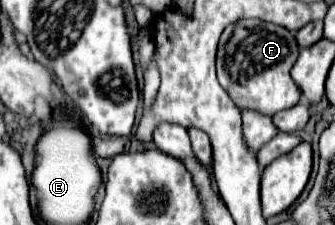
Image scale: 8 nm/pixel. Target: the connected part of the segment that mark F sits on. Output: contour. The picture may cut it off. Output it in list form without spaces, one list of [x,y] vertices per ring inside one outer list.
[[[244,19],[224,29],[218,43],[218,81],[232,97],[238,109],[258,111],[262,115],[274,115],[288,107],[294,107],[302,93],[290,77],[290,69],[298,59],[298,45],[294,35],[280,27],[260,19]]]

